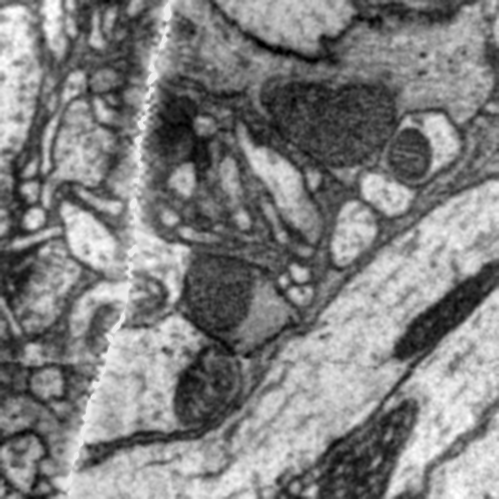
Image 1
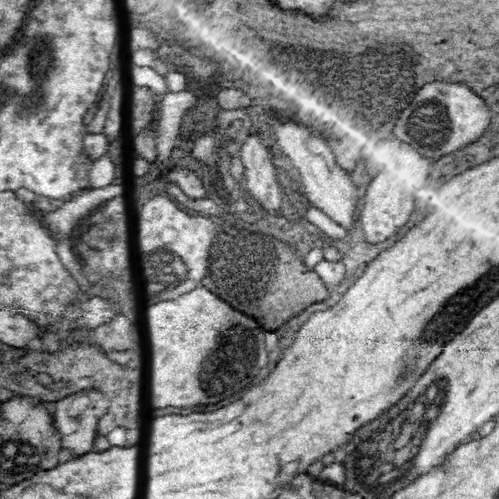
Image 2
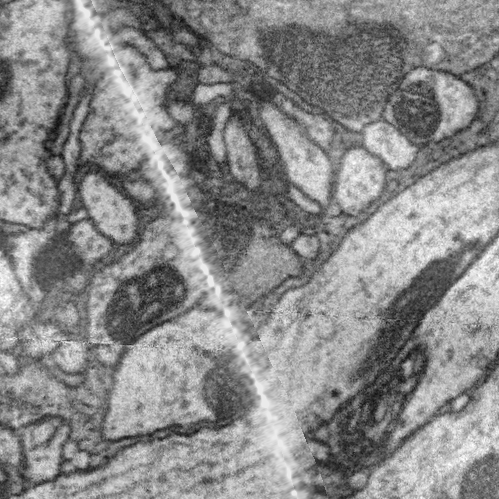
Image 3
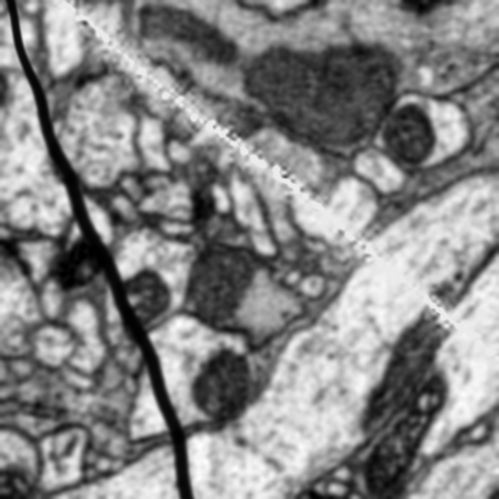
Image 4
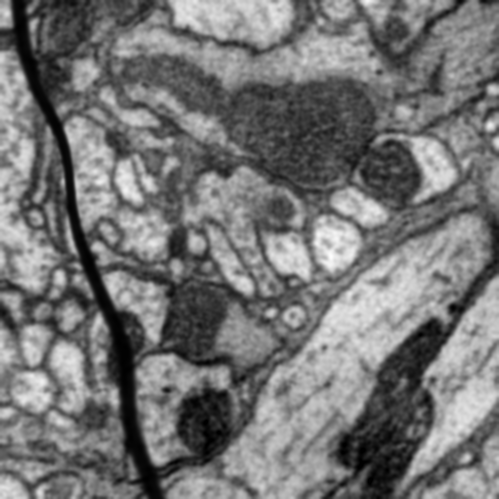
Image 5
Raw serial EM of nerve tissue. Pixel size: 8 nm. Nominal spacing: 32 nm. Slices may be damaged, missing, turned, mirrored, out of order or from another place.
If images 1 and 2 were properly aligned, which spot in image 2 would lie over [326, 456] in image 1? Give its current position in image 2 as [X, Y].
[350, 433]

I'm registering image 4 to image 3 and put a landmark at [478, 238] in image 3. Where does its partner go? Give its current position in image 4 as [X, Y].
[476, 257]

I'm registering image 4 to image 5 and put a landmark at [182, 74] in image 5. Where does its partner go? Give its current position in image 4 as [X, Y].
[202, 29]

